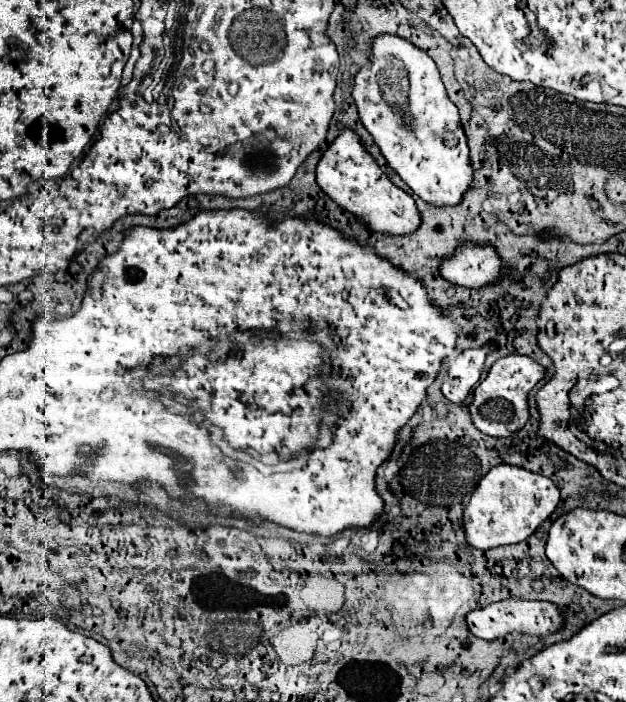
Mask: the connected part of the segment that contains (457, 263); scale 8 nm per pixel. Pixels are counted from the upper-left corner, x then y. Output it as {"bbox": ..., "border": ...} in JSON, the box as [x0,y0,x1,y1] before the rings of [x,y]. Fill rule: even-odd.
{"bbox":[440,244,502,288],"border":[[[464,244],[448,260],[442,260],[440,274],[454,284],[480,288],[498,280],[502,262],[492,246]]]}

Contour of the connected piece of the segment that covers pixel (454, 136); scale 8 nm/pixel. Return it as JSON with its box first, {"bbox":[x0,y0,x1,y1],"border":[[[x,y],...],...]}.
{"bbox":[352,34,472,206],"border":[[[380,34],[372,40],[370,68],[354,76],[352,98],[364,128],[372,134],[388,166],[424,202],[454,206],[472,182],[470,152],[458,108],[448,100],[434,60],[412,42]]]}

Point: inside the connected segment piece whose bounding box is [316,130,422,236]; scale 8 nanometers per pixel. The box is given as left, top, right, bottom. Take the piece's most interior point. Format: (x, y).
(346, 172)

